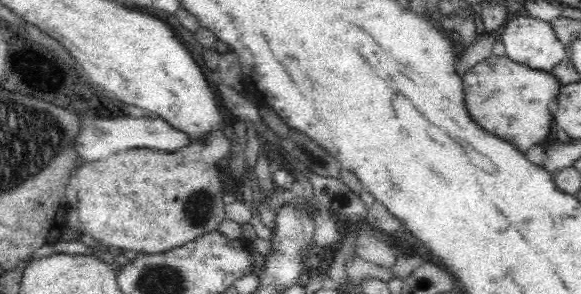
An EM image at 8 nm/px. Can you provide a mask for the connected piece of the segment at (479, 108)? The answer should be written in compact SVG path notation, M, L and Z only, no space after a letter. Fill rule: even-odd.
M492 54L487 60L470 67L464 77L464 93L466 93L466 107L472 119L486 129L488 133L498 135L500 139L508 143L516 143L516 147L525 155L526 150L532 145L538 145L536 141L544 141L550 133L552 115L548 111L548 105L552 99L557 99L562 85L557 77L550 71L532 69L522 63L508 59L508 56Z

